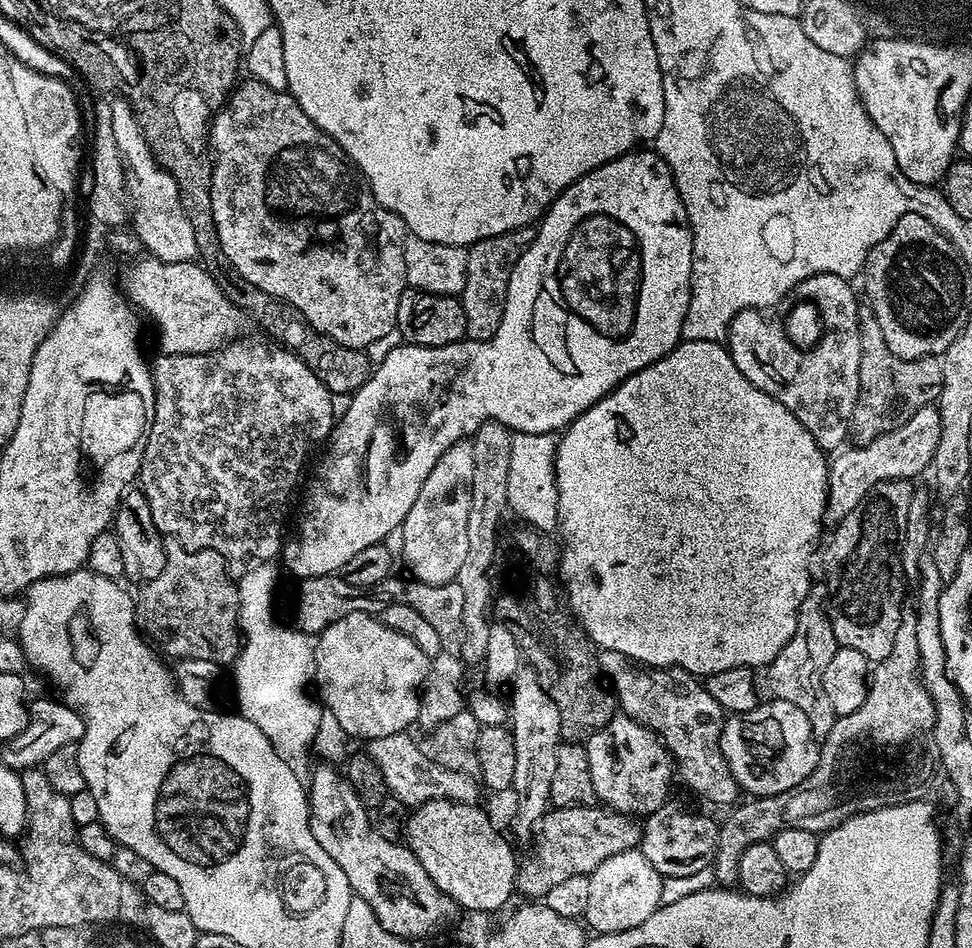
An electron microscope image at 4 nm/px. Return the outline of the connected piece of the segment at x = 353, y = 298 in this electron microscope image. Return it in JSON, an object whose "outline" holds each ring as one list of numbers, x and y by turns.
{"outline":[[244,78,233,87,226,103,212,117,210,148,214,153,214,163,211,165,210,206,214,214,214,226,218,230,218,242,222,246,225,258,232,266,233,273,246,282,254,282,258,290,270,294,275,300,280,300,291,308,297,308,311,328,318,330,323,336,334,338,334,342,342,342,342,346,367,350,371,344,378,342,378,338,386,338,386,334,390,334,390,330,396,327,398,298,402,298,404,289,408,287,404,239,410,233,404,227,402,218,398,218,398,214,377,205,374,194,368,188,368,181,361,176,359,168,349,160,342,146,338,146,338,142,330,138,330,134,326,134,318,125,310,122,310,118,306,118,306,110,298,106,291,92,270,90,270,86,262,82]]}

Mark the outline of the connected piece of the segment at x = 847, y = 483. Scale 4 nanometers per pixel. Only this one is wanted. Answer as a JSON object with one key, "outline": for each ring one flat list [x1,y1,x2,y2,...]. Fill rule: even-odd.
{"outline":[[925,402,920,405,920,409,914,415,908,417,902,426,874,438,874,442,863,446,848,446,843,449,828,465,828,497,824,507,824,519,829,525,835,526,858,506,860,499,865,496,870,489,883,480,906,480,915,481,915,476,920,476,929,471,932,467,932,459,938,445,938,434,942,434,942,422,940,421,940,409,935,403]]}

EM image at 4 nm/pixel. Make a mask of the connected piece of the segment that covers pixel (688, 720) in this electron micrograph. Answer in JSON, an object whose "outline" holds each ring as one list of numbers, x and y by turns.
{"outline":[[601,651,598,657,603,679,610,685,619,711,634,718,634,722,646,726,655,736,659,736,660,741,668,747,668,753,672,755,673,761,678,765,678,776,679,779,680,776,684,779,685,786,708,804,735,805,741,799,742,789,720,755,720,731,724,728,726,713,722,706,718,706,718,702,714,702,714,698,710,698,707,687,691,674,680,678,684,680,676,680,675,671,641,666,635,660,627,660,617,652]]}

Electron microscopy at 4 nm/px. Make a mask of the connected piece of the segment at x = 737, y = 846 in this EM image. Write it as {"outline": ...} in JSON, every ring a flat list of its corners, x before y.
{"outline":[[912,606,901,607,898,634,894,634,894,646,890,646,890,654,884,660,875,661,868,681,866,702,854,710,854,714,837,716,830,734,818,748,816,769,798,786,773,796,758,796,745,799,731,809,724,824,719,825,716,859,712,861,715,883,720,886,736,884,738,874,738,858,742,850,751,844,762,844,771,841,783,828,795,826,805,828,817,834,831,833,841,827,852,816,860,812,869,812,885,808,891,804,902,804,906,800,917,799,920,787,932,776,932,767,938,764,936,744,932,741,934,734,934,702,930,694,921,684,919,678,920,659,918,658,918,626,916,625,916,609]]}

